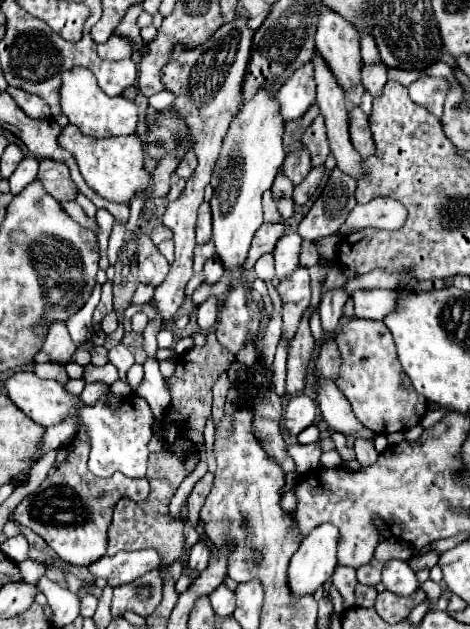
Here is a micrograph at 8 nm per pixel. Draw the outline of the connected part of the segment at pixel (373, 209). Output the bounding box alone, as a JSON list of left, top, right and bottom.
[340,199,406,237]

